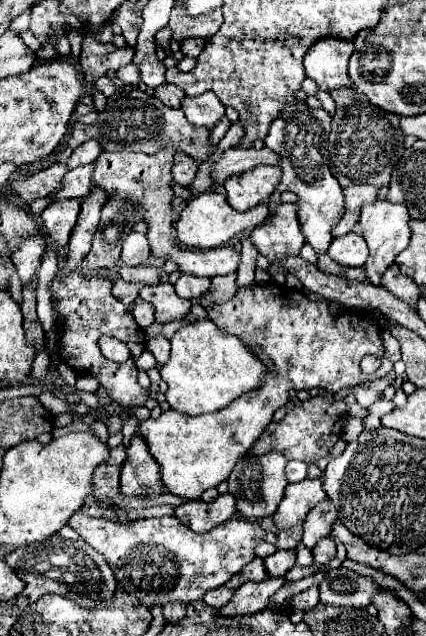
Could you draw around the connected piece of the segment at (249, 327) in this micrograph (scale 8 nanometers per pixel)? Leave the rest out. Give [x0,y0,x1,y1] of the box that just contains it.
[138,284,392,500]

